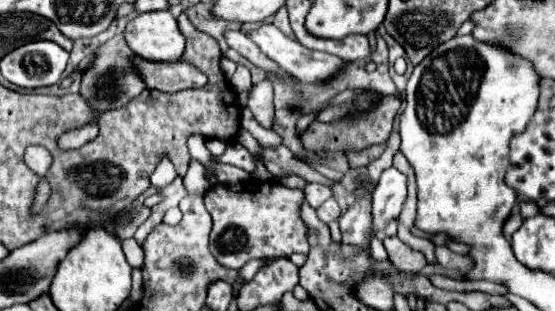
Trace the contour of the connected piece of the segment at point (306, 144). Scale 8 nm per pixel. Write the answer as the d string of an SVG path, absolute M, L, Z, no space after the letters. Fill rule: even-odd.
M383 95L381 103L375 109L371 109L365 115L361 115L359 119L353 119L353 123L351 121L337 121L337 123L319 123L319 121L313 121L311 127L307 129L307 133L301 137L303 149L307 149L307 151L319 151L321 149L322 151L321 153L310 153L317 154L319 159L318 163L312 162L312 166L324 177L339 183L350 169L343 152L361 151L361 149L367 149L371 145L385 145L387 139L389 139L389 133L393 129L393 119L395 119L399 107L401 107L401 101L397 97ZM326 154L328 154L328 157L322 159L322 156L326 156ZM329 154L330 157L332 154L332 161L330 158L330 163L324 162L325 159L329 160Z

